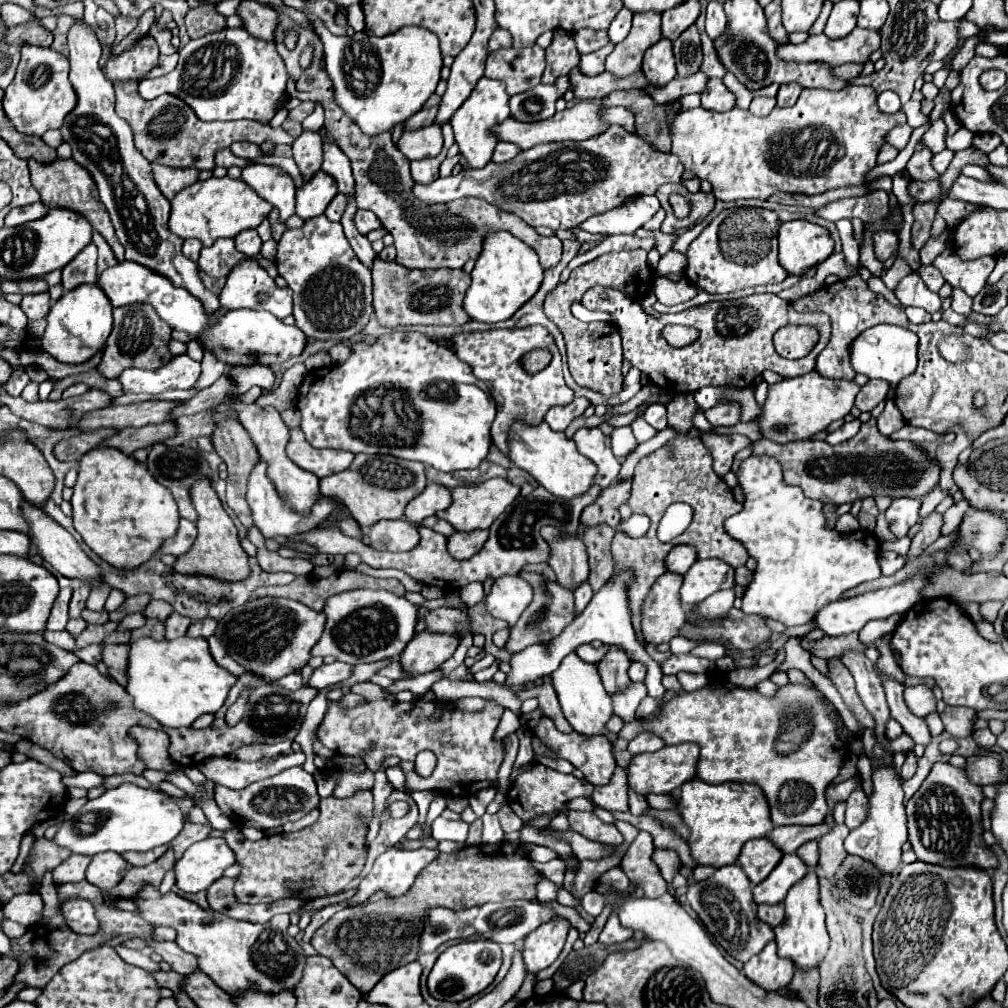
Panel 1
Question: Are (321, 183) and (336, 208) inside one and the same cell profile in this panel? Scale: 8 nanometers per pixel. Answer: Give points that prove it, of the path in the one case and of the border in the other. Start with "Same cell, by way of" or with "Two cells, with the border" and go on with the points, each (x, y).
Two cells, with the border (324, 214), (325, 209), (327, 209), (329, 203), (331, 203), (331, 201), (335, 198), (335, 195), (337, 195), (338, 192)

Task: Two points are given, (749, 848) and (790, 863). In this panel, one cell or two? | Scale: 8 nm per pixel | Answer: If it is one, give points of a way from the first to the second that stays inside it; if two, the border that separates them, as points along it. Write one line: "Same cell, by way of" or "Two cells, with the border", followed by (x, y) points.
Two cells, with the border (754, 886), (769, 876), (769, 873), (777, 866), (777, 863), (779, 863), (784, 854)

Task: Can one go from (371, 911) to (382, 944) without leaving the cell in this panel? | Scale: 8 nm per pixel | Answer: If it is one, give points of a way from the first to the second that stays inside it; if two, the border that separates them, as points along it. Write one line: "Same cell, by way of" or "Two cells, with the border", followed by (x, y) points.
Same cell, by way of (373, 929)

